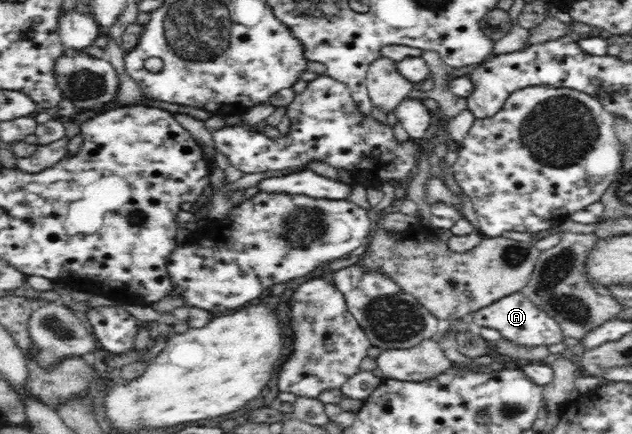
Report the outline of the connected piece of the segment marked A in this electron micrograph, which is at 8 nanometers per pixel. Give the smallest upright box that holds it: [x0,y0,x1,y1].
[469,292,565,346]

